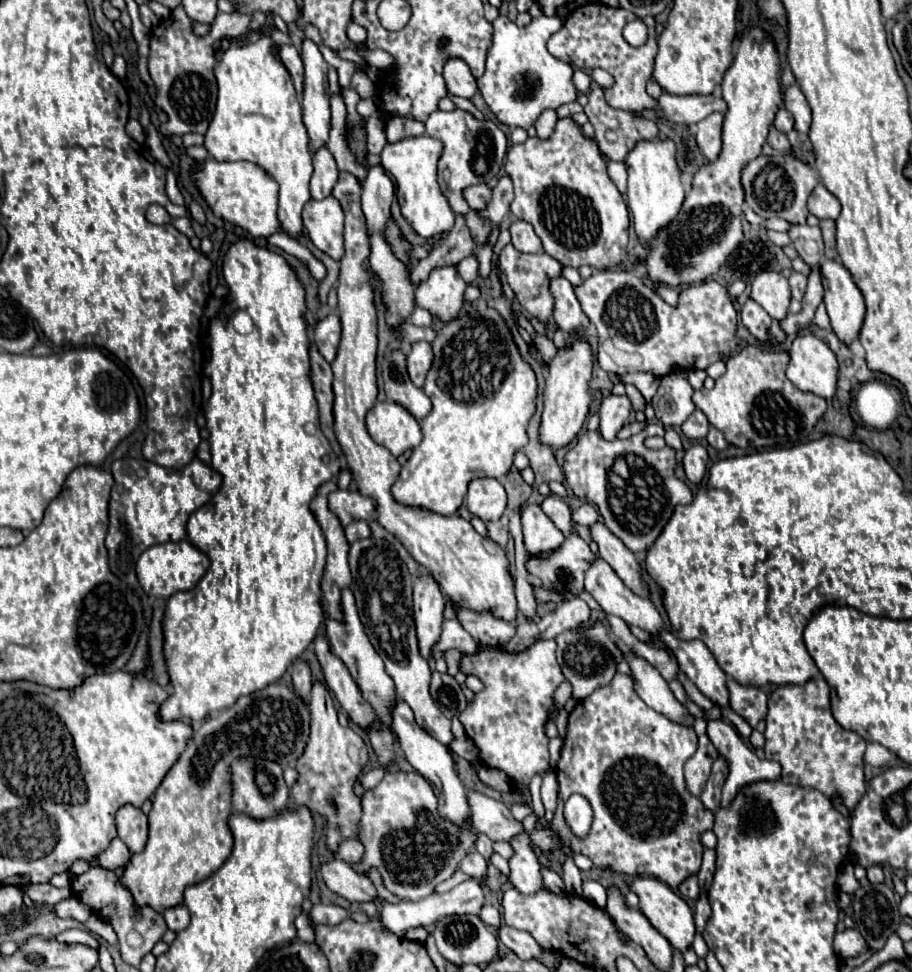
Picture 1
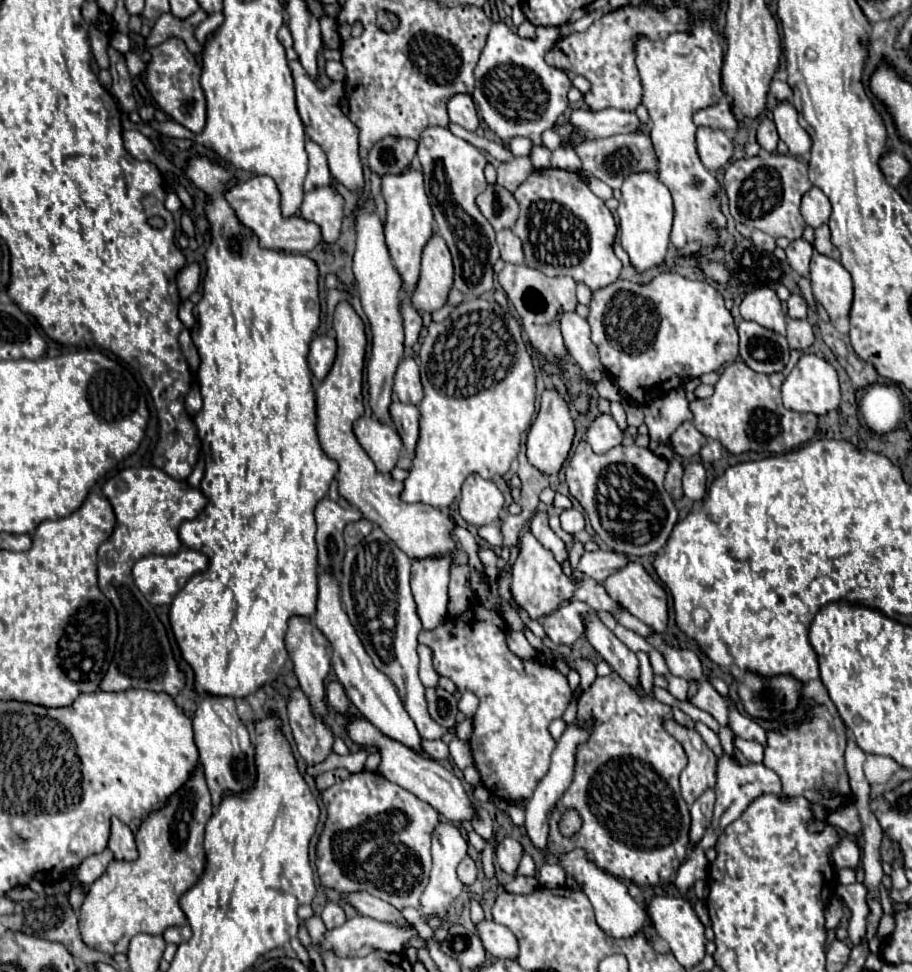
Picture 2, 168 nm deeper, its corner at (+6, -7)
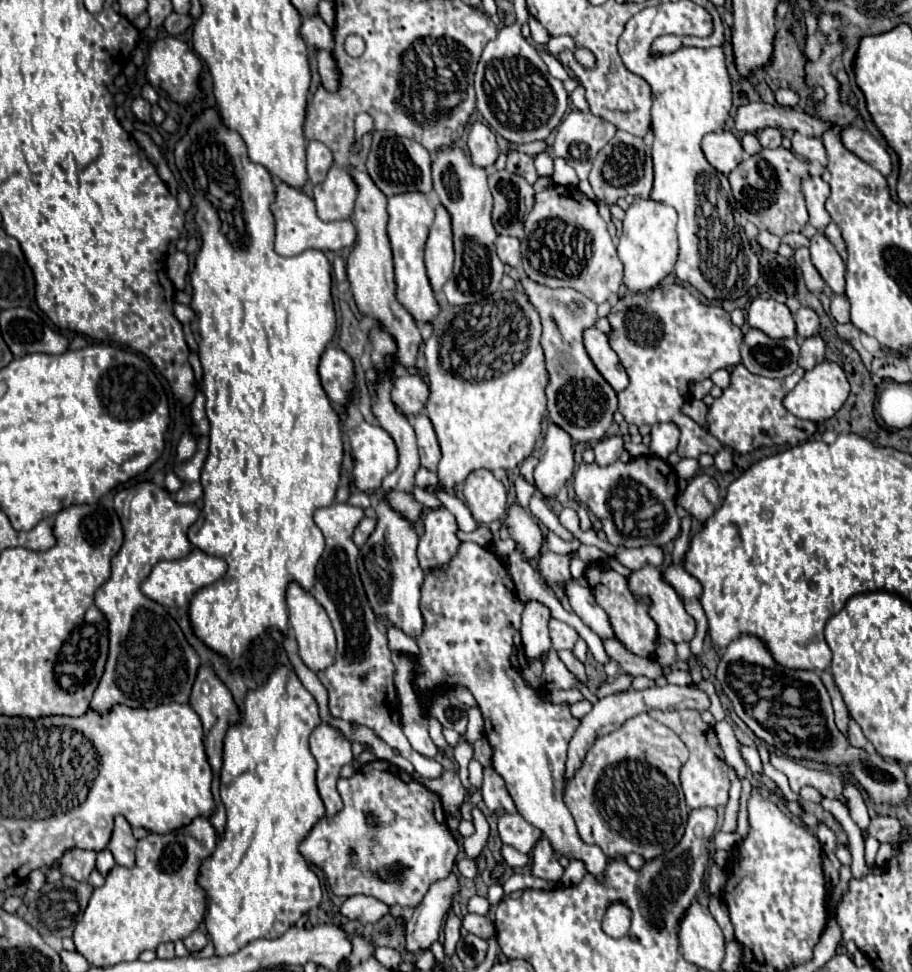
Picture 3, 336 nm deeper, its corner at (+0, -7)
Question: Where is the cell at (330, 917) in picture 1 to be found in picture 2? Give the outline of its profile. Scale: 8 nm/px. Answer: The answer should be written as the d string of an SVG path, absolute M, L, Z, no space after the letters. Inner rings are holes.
M328 902L322 910L322 922L326 924L328 930L342 926L346 922L346 916L344 916L344 920L342 920L342 916L344 916L344 910L338 904L332 904L332 902Z

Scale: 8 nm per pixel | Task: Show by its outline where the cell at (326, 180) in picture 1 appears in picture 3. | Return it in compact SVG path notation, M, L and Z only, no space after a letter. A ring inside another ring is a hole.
M308 142L306 156L308 156L308 166L306 166L308 176L314 184L320 184L326 178L328 168L334 164L332 150L328 150L328 146L324 146L322 142Z

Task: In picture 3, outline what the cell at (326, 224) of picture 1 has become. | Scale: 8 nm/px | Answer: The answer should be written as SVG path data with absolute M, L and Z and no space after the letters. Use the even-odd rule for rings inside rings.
M332 166L324 182L314 186L314 202L324 222L350 218L356 200L356 182L346 168Z

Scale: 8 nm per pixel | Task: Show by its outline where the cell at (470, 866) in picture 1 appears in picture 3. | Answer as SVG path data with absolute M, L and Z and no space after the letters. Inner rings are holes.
M462 858L462 860L458 860L456 868L458 868L458 872L460 872L464 878L470 878L470 880L472 880L472 878L476 876L476 862L470 860L470 858Z

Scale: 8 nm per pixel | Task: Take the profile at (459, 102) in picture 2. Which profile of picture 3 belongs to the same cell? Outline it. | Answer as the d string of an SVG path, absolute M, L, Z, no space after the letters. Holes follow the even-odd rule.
M472 122L470 134L468 134L468 150L470 150L470 160L474 166L488 168L496 162L500 148L496 144L496 136L492 130L480 122Z

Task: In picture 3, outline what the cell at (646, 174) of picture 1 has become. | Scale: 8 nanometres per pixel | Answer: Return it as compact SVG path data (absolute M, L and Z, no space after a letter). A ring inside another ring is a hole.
M636 200L628 208L622 224L618 258L624 264L624 284L628 292L646 292L656 288L674 270L678 258L676 210L654 200Z

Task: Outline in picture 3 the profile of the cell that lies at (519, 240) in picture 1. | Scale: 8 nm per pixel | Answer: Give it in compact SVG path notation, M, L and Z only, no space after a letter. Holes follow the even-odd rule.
M498 236L498 238L496 238L496 252L498 252L498 258L500 258L504 264L520 266L522 254L520 254L520 240L518 240L518 238Z

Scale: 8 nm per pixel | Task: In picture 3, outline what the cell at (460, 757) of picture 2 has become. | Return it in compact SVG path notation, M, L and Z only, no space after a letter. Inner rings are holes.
M474 808L472 814L474 814L476 832L472 836L464 838L464 852L466 852L468 858L476 858L482 852L482 848L486 846L486 840L488 840L488 822L486 822L484 814L478 808Z

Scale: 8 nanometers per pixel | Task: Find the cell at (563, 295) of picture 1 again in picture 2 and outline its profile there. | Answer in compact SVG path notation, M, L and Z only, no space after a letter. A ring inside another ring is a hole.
M562 312L558 320L570 356L588 374L588 378L602 380L606 374L598 360L598 350L590 340L590 326L586 318L580 318L576 312Z

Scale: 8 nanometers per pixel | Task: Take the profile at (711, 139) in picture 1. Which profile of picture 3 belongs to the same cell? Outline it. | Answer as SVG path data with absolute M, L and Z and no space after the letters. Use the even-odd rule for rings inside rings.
M712 132L702 140L706 160L722 174L730 174L742 162L742 144L732 132Z

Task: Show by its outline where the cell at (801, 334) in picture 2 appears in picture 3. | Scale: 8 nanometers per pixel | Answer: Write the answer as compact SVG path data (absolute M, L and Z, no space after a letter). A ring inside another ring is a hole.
M812 336L812 338L806 338L800 346L800 358L798 358L798 364L804 368L804 370L812 370L818 362L824 360L824 340L820 336Z

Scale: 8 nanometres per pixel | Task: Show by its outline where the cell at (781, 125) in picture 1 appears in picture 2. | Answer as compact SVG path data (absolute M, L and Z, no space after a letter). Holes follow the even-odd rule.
M764 116L764 118L760 120L756 138L758 138L758 144L762 146L762 150L774 152L774 150L776 150L776 144L778 144L778 130L776 130L774 120L770 120L768 116Z

